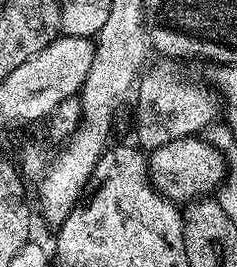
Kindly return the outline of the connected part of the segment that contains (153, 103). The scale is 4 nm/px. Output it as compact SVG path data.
M145 77L136 85L138 102L134 105L134 133L138 136L137 148L149 151L172 143L172 139L193 137L215 120L214 105L200 86L177 81L174 77Z

